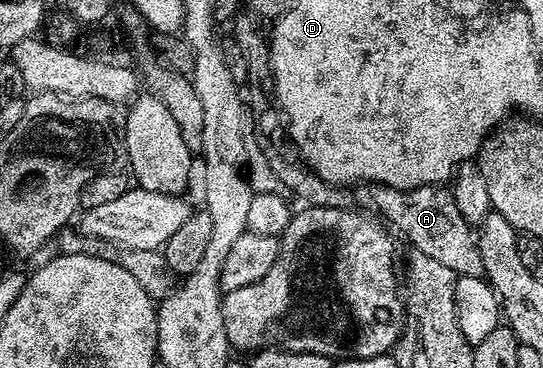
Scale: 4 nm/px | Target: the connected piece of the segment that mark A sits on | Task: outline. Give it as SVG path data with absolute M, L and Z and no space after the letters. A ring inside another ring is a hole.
M377 185L371 191L377 209L375 212L393 230L400 229L401 235L413 245L411 248L415 252L430 255L430 259L438 259L438 263L450 267L450 271L461 277L479 277L483 274L477 238L458 211L451 188L423 185L417 189L392 189L388 185Z

